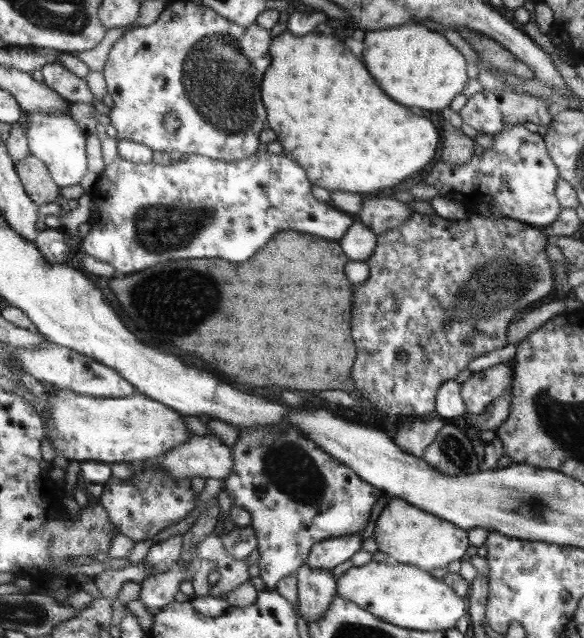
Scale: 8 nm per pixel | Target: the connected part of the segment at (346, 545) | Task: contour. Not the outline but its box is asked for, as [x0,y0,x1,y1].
[306,532,362,570]

